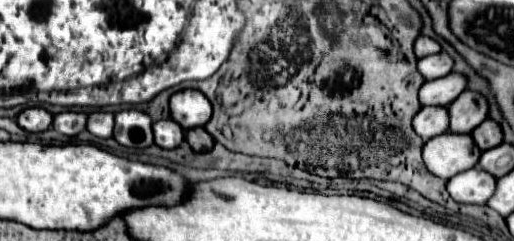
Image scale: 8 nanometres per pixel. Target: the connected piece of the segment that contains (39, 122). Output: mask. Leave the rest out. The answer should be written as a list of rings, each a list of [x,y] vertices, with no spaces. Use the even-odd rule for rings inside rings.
[[[25,108],[17,116],[17,122],[27,132],[43,132],[53,124],[53,114],[47,112],[45,108]]]

